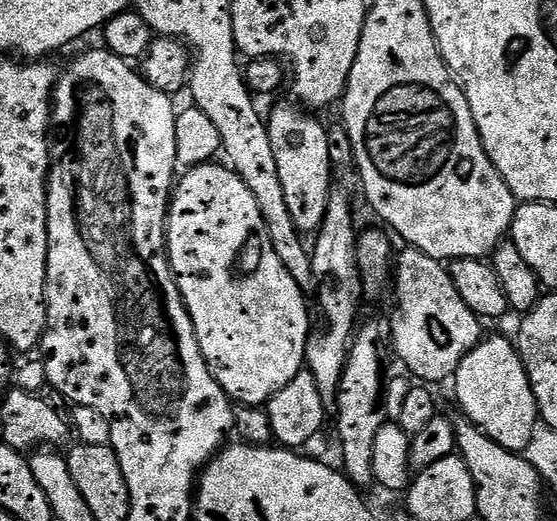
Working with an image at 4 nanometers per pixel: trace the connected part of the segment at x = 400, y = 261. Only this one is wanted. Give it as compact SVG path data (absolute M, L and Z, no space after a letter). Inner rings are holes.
M408 246L402 247L402 252L398 251L395 256L395 288L397 284L397 309L393 312L393 348L397 351L397 356L403 363L409 367L408 375L410 377L418 376L418 381L433 382L429 380L445 380L456 373L457 367L463 362L463 358L467 355L475 345L481 343L483 333L481 333L482 317L475 315L471 310L471 306L467 306L467 302L463 302L463 298L459 298L459 290L455 290L455 282L451 282L451 274L448 267L442 261L431 258L427 254L423 254L417 248Z

